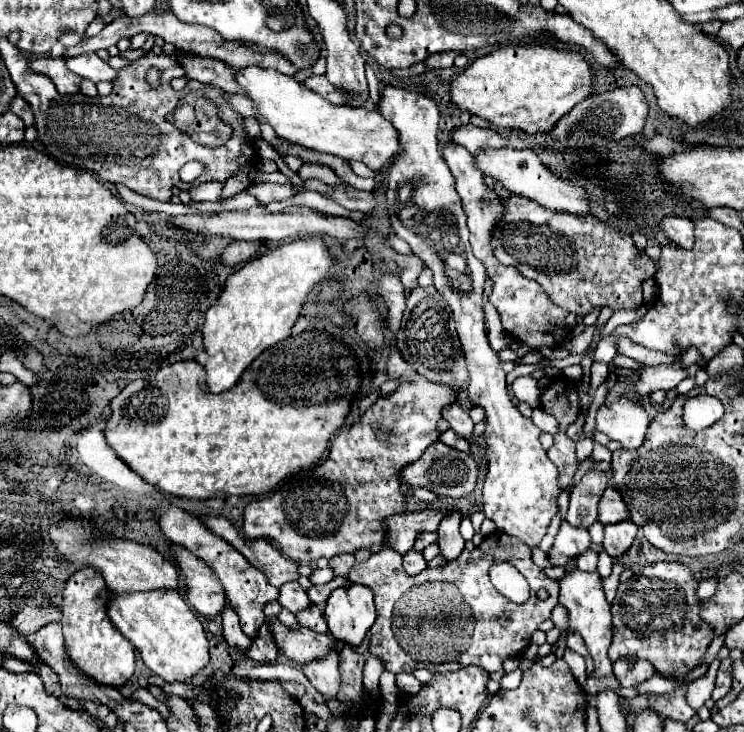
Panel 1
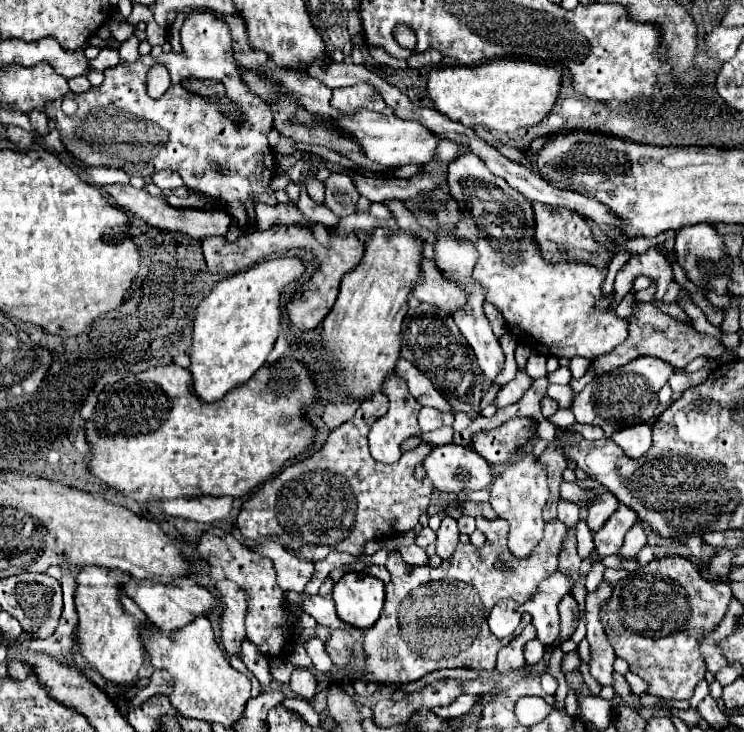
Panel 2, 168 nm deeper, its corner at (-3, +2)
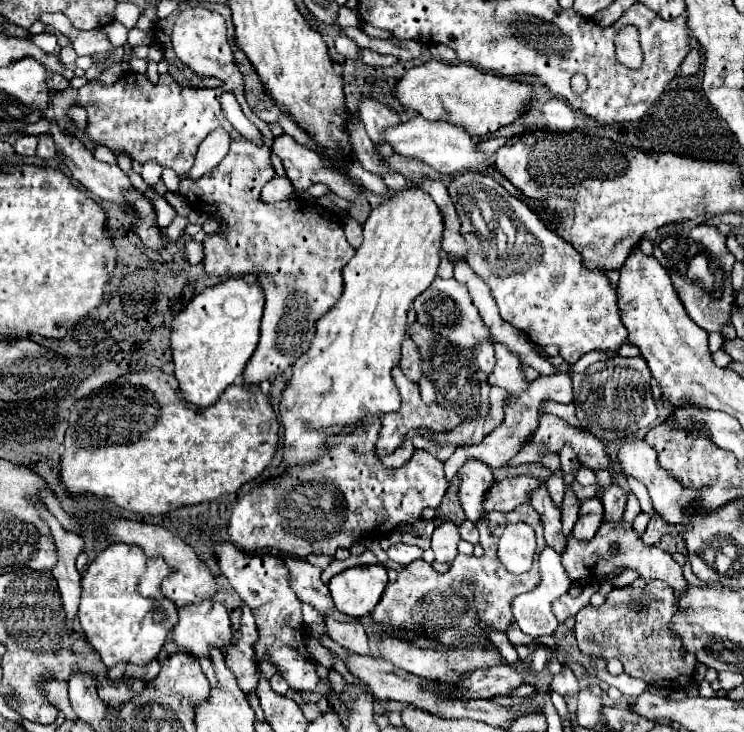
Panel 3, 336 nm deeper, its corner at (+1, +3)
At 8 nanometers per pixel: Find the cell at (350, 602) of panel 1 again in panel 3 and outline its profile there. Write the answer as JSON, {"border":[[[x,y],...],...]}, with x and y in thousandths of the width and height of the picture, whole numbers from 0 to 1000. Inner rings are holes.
{"border":[[[497,770],[468,776],[446,787],[441,803],[452,833],[473,844],[487,844],[508,825],[519,792],[519,776],[513,770]]]}

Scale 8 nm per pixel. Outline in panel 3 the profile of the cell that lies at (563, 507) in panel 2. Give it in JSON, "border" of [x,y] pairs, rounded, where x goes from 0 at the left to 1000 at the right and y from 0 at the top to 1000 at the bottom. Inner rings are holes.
{"border":[[[742,648],[737,656],[737,672],[739,672],[739,680],[742,686],[747,689],[747,694],[755,694],[755,683],[758,683],[758,656],[753,648]]]}

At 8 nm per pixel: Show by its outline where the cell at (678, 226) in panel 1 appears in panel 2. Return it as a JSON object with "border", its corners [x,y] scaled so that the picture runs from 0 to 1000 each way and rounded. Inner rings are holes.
{"border":[[[938,305],[938,307],[925,307],[917,310],[909,321],[906,343],[911,348],[911,362],[919,367],[922,378],[938,392],[938,398],[952,408],[952,400],[960,387],[954,387],[949,367],[944,365],[946,359],[954,357],[968,357],[973,346],[973,324],[965,321],[965,316],[952,307],[952,305]]]}

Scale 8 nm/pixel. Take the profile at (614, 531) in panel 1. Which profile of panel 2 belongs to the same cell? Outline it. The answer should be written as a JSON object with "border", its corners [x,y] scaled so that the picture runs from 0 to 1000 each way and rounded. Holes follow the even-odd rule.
{"border":[[[833,687],[828,701],[812,714],[806,725],[798,728],[798,747],[801,747],[801,766],[809,766],[817,758],[825,758],[833,753],[839,742],[841,725],[858,712],[855,701]]]}

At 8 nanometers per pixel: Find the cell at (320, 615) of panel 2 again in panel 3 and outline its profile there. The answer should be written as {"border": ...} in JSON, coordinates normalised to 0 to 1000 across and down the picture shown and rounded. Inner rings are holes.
{"border":[[[444,833],[435,839],[435,855],[438,855],[438,866],[468,891],[497,893],[495,869],[484,847],[470,844],[454,833]]]}

